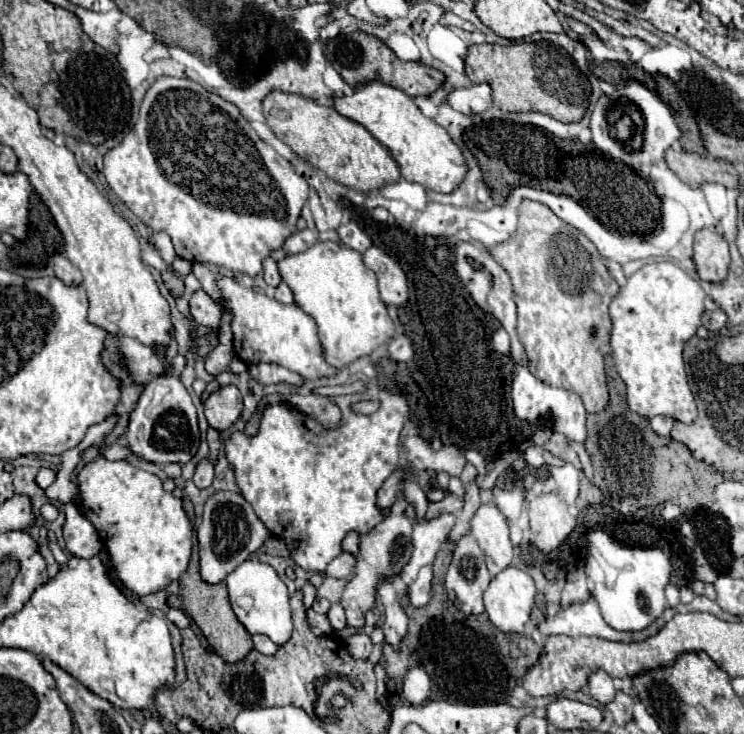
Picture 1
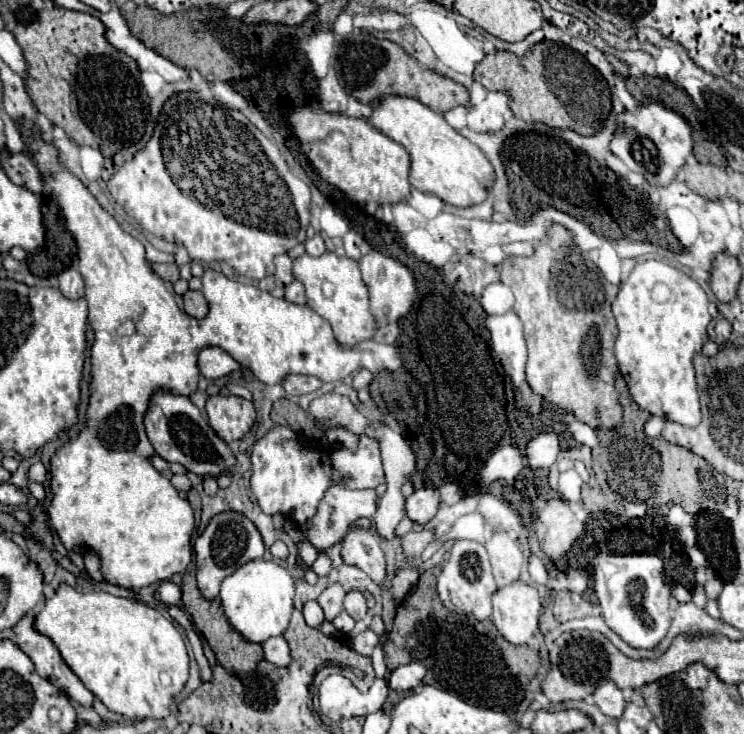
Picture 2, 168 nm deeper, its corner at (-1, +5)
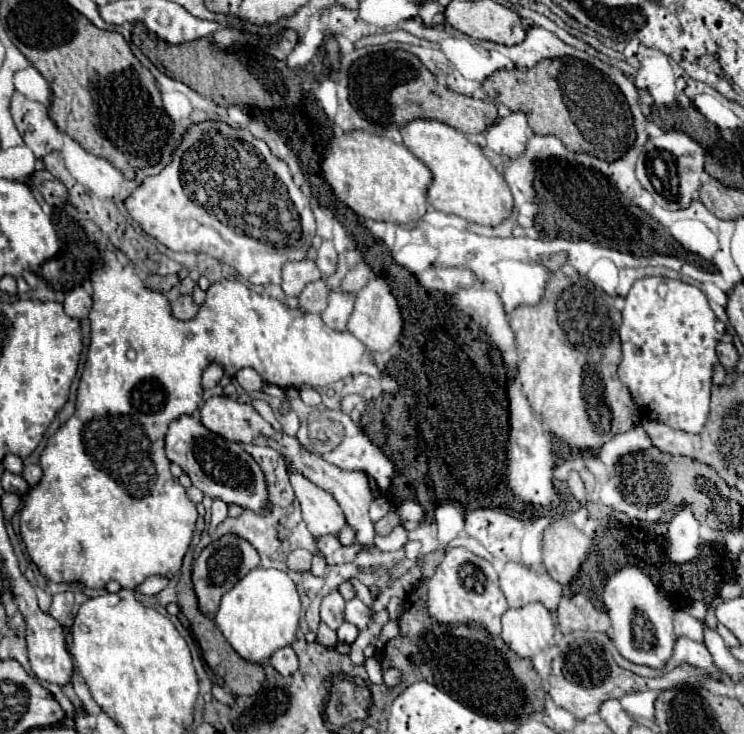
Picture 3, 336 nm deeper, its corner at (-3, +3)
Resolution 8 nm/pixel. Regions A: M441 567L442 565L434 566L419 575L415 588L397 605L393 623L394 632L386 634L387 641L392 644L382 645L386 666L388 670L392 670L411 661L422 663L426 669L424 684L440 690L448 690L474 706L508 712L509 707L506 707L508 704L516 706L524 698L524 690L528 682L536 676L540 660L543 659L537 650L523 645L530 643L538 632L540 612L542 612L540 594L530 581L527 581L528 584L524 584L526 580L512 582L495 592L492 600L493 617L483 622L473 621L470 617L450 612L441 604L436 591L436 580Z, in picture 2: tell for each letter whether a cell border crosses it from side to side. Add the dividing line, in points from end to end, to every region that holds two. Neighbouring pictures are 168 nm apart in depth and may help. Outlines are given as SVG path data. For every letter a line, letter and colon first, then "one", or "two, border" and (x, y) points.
A: two, border (491, 619), (497, 631), (510, 643), (523, 645)

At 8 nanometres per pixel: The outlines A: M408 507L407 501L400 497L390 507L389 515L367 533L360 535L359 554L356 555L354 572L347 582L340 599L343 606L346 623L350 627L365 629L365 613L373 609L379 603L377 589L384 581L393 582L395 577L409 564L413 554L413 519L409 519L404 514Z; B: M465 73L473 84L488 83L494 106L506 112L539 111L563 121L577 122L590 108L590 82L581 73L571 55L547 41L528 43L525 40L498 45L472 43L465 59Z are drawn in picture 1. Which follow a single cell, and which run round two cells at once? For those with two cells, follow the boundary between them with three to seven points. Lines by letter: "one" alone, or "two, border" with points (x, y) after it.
A: one
B: one

